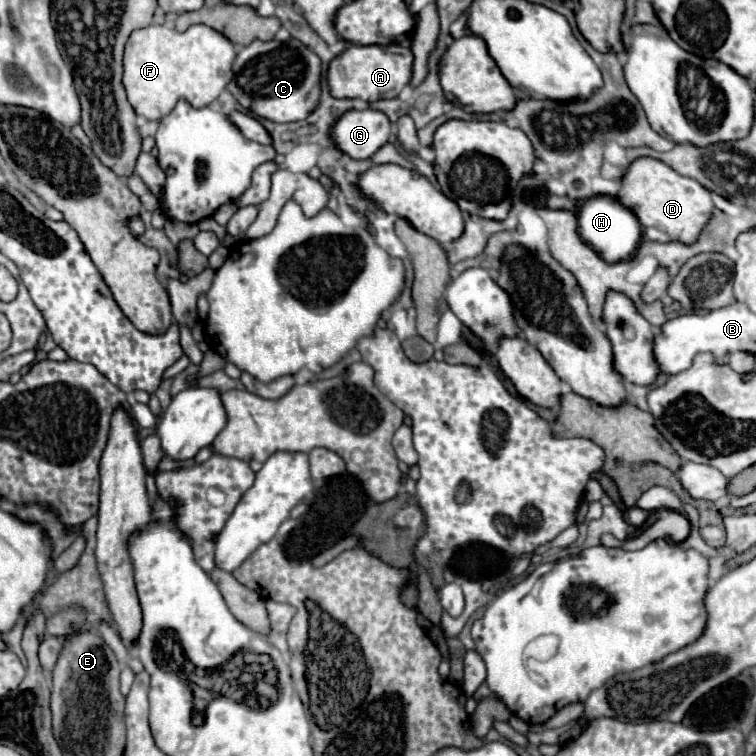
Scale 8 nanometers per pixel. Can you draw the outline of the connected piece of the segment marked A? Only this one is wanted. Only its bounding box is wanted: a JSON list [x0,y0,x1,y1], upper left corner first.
[328,46,412,102]

